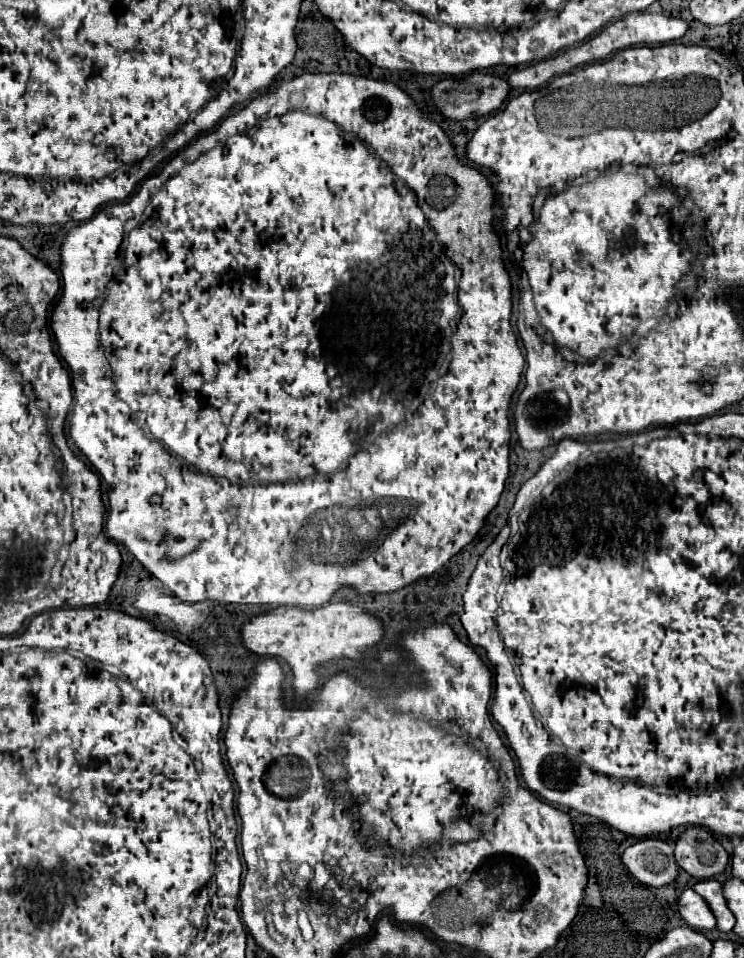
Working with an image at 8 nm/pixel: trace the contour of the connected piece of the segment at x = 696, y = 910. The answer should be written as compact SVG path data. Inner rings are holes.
M686 889L678 901L680 907L680 915L682 919L698 931L712 931L716 927L716 919L710 911L710 907L706 907L706 901L700 899L700 895L694 889Z

